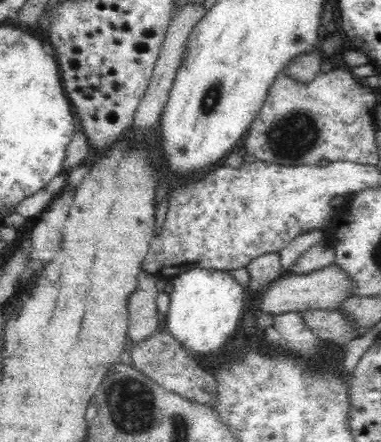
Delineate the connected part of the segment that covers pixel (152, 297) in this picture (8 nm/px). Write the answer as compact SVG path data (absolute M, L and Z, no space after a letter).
M141 270L138 275L137 288L129 296L127 336L132 344L147 340L159 328L156 279L157 277Z

